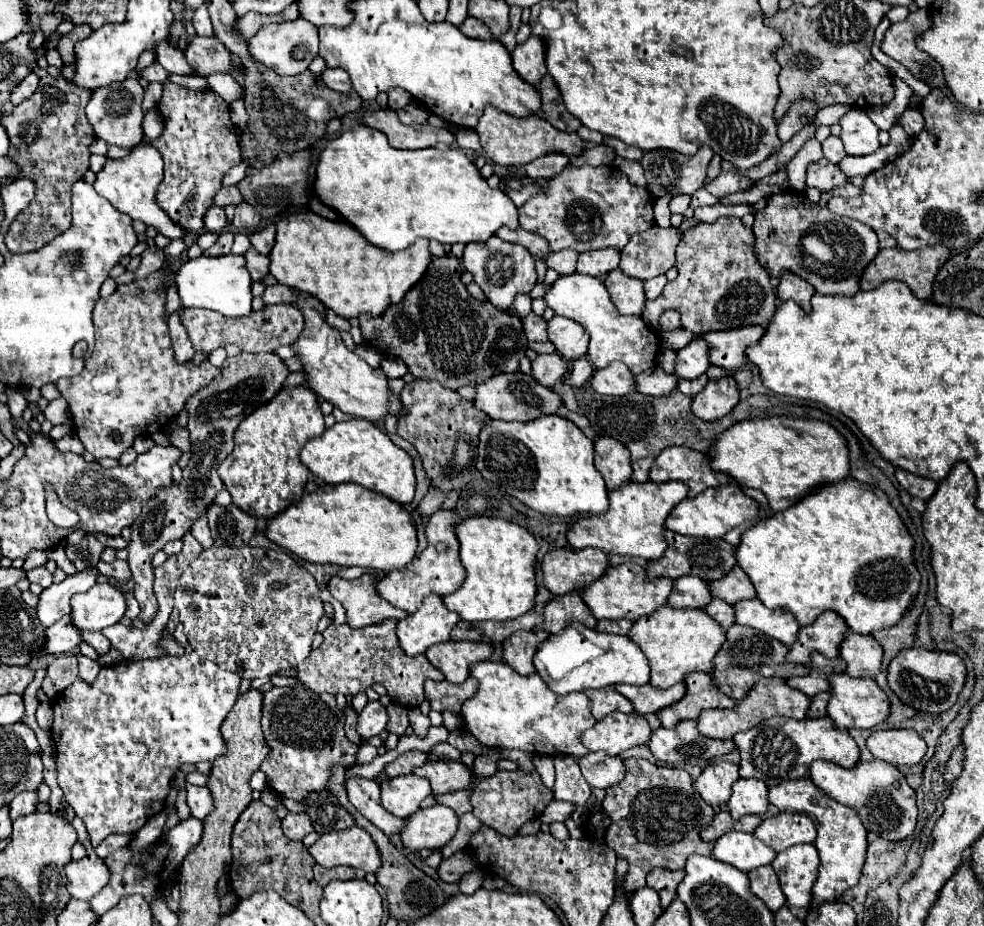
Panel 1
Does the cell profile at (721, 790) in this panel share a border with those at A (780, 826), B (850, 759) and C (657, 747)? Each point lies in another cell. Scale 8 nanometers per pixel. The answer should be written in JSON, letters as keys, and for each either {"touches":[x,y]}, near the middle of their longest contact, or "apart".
{"A":"apart","B":{"touches":[739,771]},"C":{"touches":[710,763]}}

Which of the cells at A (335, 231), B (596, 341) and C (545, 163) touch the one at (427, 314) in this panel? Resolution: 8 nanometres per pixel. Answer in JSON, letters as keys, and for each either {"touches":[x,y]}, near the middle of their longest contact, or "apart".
{"A":{"touches":[402,298]},"B":"apart","C":"apart"}

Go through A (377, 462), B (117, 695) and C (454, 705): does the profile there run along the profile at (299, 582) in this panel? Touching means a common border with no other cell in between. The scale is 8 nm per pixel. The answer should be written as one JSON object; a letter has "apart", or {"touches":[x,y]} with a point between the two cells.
{"A":"apart","B":{"touches":[217,664]},"C":"apart"}

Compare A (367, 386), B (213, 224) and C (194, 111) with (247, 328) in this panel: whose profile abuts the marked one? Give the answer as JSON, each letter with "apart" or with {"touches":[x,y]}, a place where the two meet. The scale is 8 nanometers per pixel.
{"A":{"touches":[297,308]},"B":"apart","C":"apart"}

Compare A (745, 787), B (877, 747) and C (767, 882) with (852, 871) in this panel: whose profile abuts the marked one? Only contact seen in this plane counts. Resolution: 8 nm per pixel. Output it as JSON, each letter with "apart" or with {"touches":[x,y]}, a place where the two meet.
{"A":{"touches":[767,796]},"B":"apart","C":"apart"}

